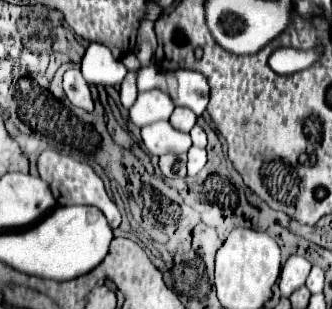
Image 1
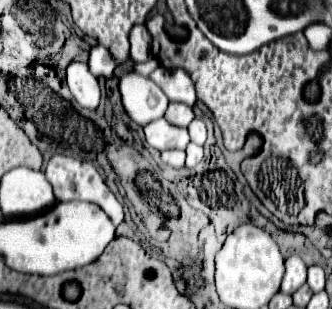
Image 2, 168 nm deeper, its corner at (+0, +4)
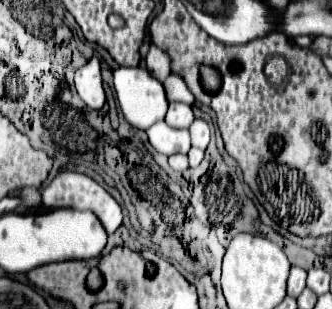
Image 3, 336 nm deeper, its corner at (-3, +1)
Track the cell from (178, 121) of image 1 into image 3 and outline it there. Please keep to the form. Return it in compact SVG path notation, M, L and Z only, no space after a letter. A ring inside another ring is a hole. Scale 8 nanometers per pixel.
M169 102L169 110L165 116L165 122L173 128L189 128L191 122L195 120L193 110L185 102Z

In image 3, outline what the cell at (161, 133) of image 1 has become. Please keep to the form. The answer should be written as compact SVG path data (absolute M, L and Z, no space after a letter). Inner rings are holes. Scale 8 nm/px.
M157 122L153 124L149 130L147 130L147 136L149 136L149 142L151 146L165 154L165 156L171 156L171 154L187 154L191 144L189 144L189 130L177 130L177 128L171 128L167 126L165 122Z

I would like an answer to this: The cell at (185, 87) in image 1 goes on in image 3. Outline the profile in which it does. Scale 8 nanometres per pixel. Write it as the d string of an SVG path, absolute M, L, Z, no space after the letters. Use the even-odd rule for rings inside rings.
M171 74L171 76L163 82L163 86L165 86L165 92L167 92L167 100L169 100L169 102L175 102L175 100L185 102L185 104L193 104L193 102L195 102L195 98L193 98L193 94L189 92L187 84L185 84L179 76Z

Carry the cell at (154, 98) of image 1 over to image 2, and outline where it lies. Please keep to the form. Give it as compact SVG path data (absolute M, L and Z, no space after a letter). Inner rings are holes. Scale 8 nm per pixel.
M126 73L120 77L120 93L128 117L142 127L166 113L168 97L148 77Z

